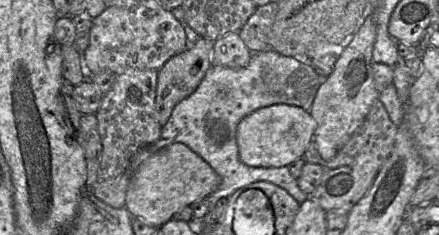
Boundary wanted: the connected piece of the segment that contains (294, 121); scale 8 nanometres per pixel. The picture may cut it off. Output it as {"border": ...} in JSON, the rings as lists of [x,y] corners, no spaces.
{"border":[[[276,104],[260,108],[244,117],[236,129],[240,160],[251,167],[278,168],[303,158],[313,141],[317,123],[309,111],[301,107]]]}

